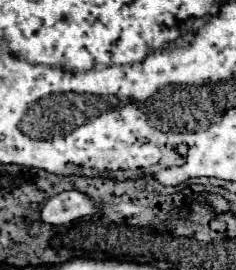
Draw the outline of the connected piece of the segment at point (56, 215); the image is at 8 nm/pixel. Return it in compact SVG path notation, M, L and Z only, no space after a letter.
M76 189L62 191L52 199L46 199L40 209L40 221L50 225L64 225L82 217L96 215L100 209L98 205L86 195Z

